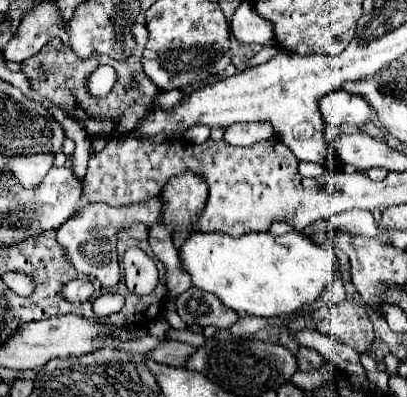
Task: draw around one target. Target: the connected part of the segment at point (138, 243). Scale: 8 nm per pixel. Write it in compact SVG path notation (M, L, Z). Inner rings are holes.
M132 225L132 227L118 233L118 255L122 257L124 251L130 247L140 247L156 261L156 257L152 255L152 249L148 245L148 229L144 225Z

